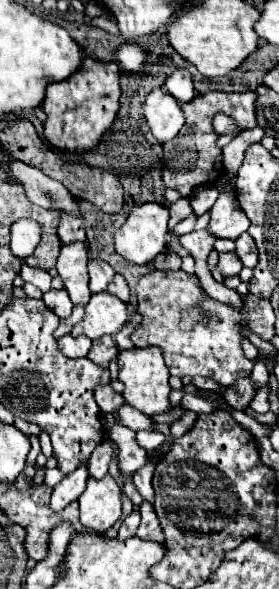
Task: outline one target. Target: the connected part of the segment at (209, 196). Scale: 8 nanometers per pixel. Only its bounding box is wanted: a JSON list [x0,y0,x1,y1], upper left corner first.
[190,186,218,214]

